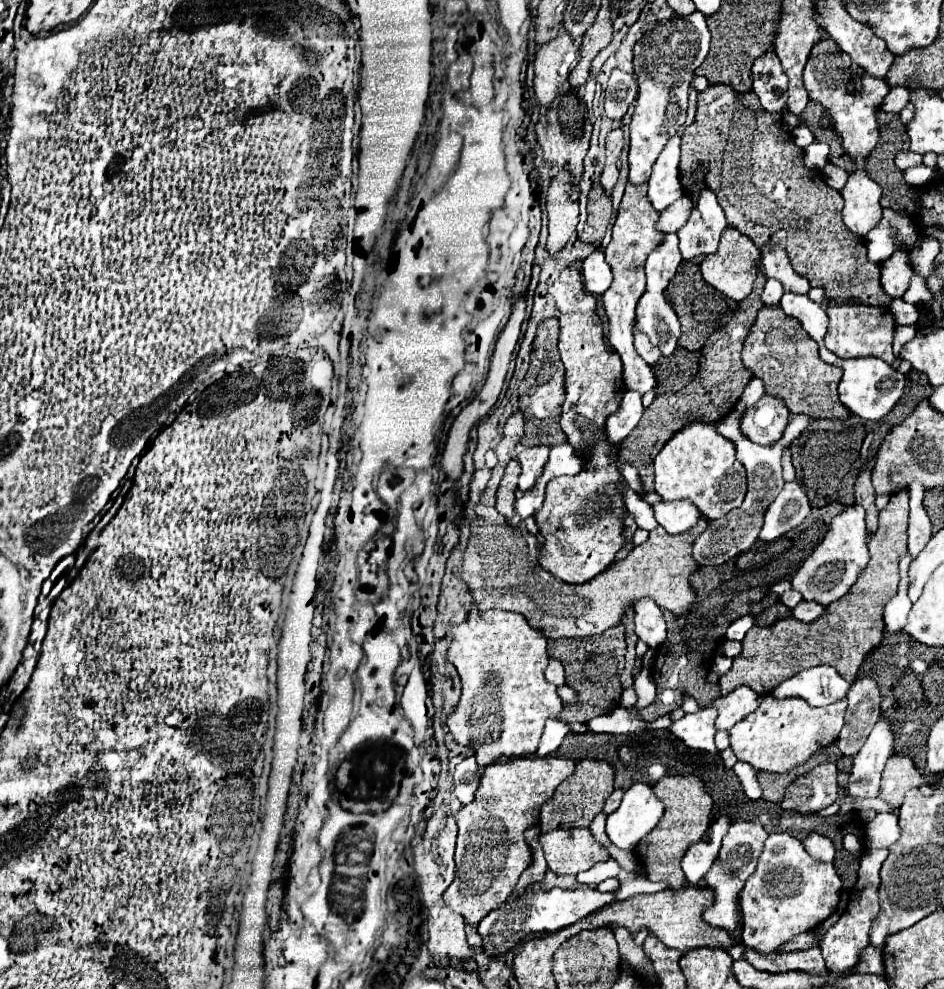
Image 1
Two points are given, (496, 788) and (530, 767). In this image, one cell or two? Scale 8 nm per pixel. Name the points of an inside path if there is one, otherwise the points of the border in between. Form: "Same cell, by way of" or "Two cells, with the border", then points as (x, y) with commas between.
Same cell, by way of (513, 771)

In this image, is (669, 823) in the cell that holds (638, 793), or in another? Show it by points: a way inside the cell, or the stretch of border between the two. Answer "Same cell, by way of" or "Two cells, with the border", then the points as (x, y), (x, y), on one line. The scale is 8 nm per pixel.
Two cells, with the border (634, 850), (634, 846), (638, 845), (644, 836), (655, 830), (656, 824), (664, 815), (664, 803), (656, 796), (652, 784)

